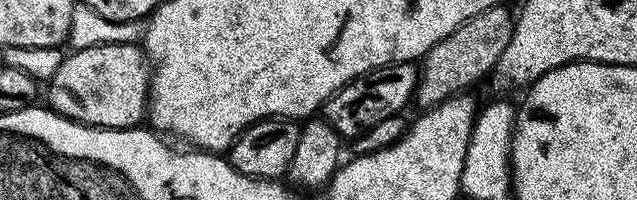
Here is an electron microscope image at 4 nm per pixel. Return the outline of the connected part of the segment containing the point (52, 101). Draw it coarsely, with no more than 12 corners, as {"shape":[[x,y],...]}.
{"shape":[[139,44],[77,49],[46,81],[47,108],[83,125],[145,120]]}

